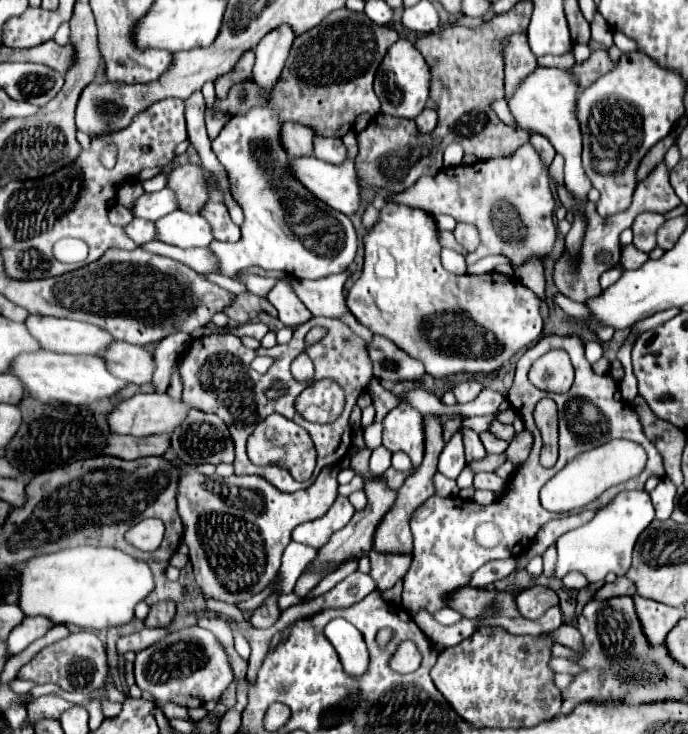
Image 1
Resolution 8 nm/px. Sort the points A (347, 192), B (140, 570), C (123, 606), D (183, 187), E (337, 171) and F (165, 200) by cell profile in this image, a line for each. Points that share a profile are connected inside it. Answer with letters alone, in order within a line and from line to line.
A E
B C
D
F

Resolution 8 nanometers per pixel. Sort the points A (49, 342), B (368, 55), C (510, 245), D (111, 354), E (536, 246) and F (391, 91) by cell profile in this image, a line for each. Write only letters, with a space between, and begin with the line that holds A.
A
B
C E
D
F

